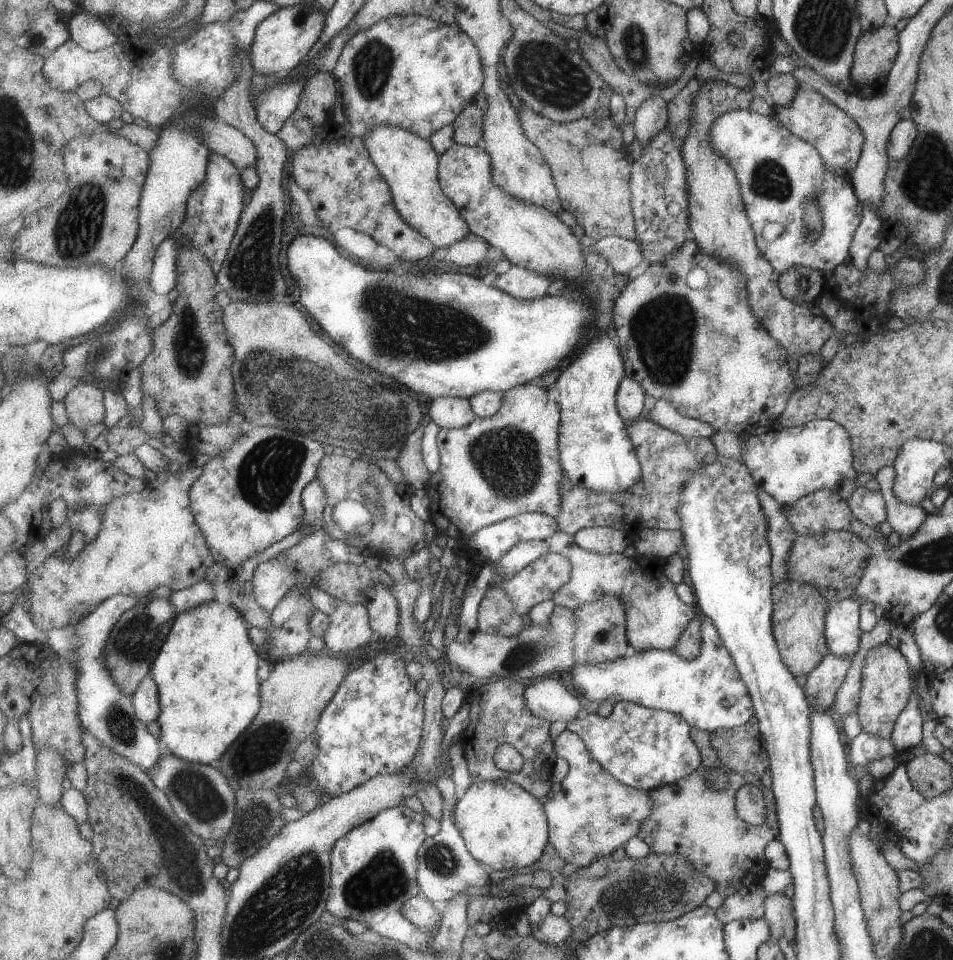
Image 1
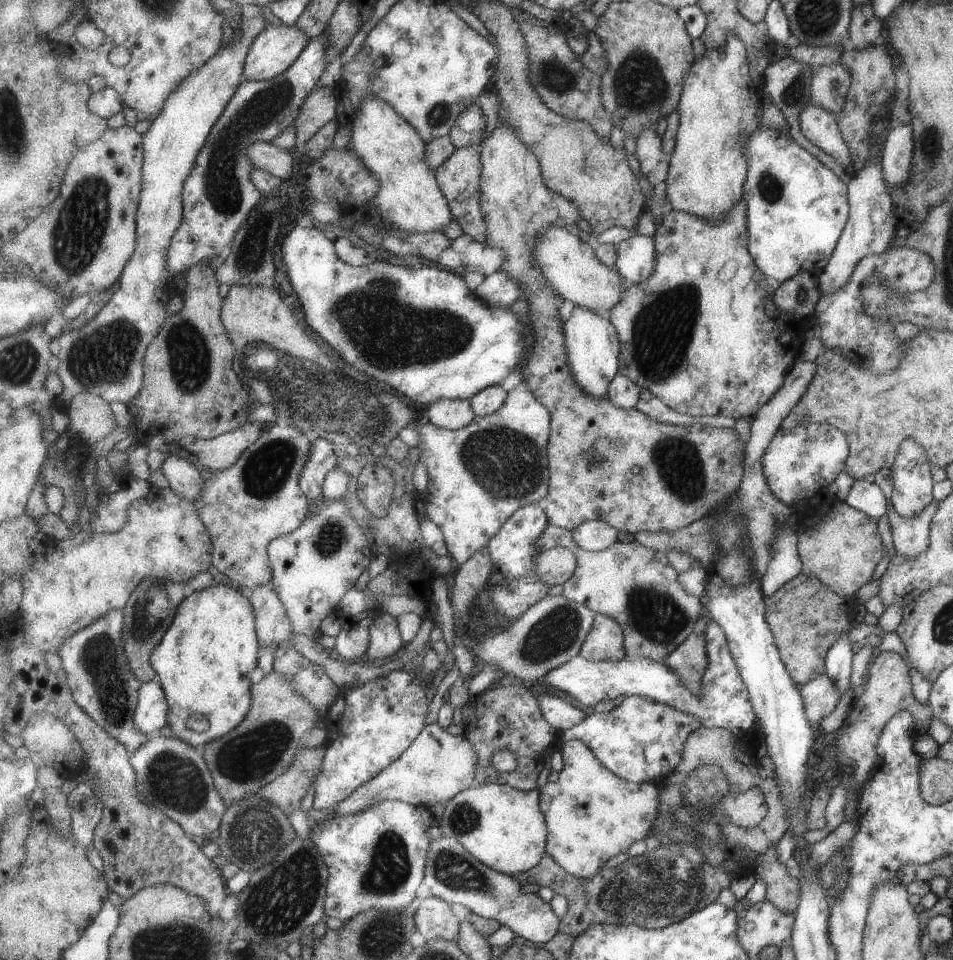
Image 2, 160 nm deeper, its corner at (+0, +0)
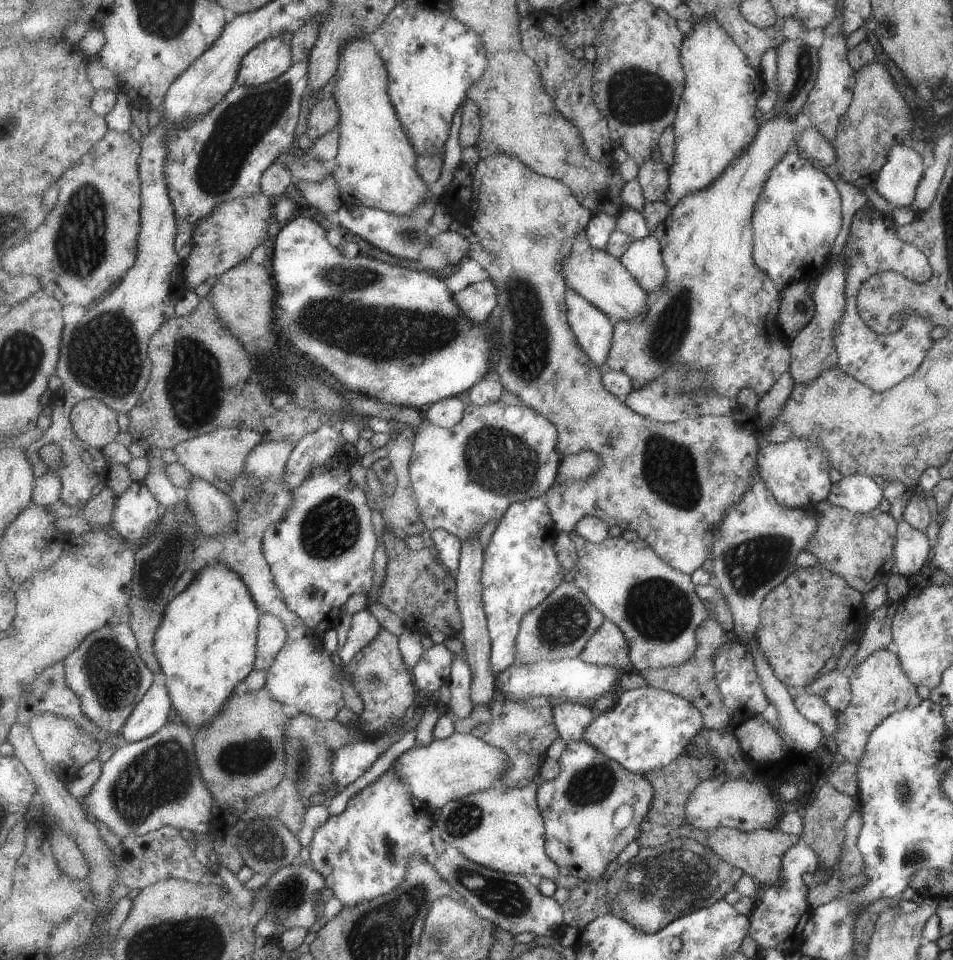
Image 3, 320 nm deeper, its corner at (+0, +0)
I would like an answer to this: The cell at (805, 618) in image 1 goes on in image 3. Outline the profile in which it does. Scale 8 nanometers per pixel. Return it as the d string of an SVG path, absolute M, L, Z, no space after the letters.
M821 566L797 567L782 583L770 590L763 599L761 624L755 636L779 682L787 687L807 686L831 656L838 657L847 643L859 639L859 632L868 620L861 596L862 593L851 588L842 576Z

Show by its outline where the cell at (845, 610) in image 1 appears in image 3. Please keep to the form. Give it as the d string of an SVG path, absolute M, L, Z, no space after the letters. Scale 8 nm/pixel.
M832 669L807 686L786 689L793 698L803 693L820 696L835 713L845 710L851 698L848 675L837 669Z

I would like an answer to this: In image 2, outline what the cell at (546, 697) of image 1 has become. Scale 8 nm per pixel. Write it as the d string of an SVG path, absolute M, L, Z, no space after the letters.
M545 694L540 699L540 707L545 718L562 733L585 720L585 710L579 710L559 696Z

